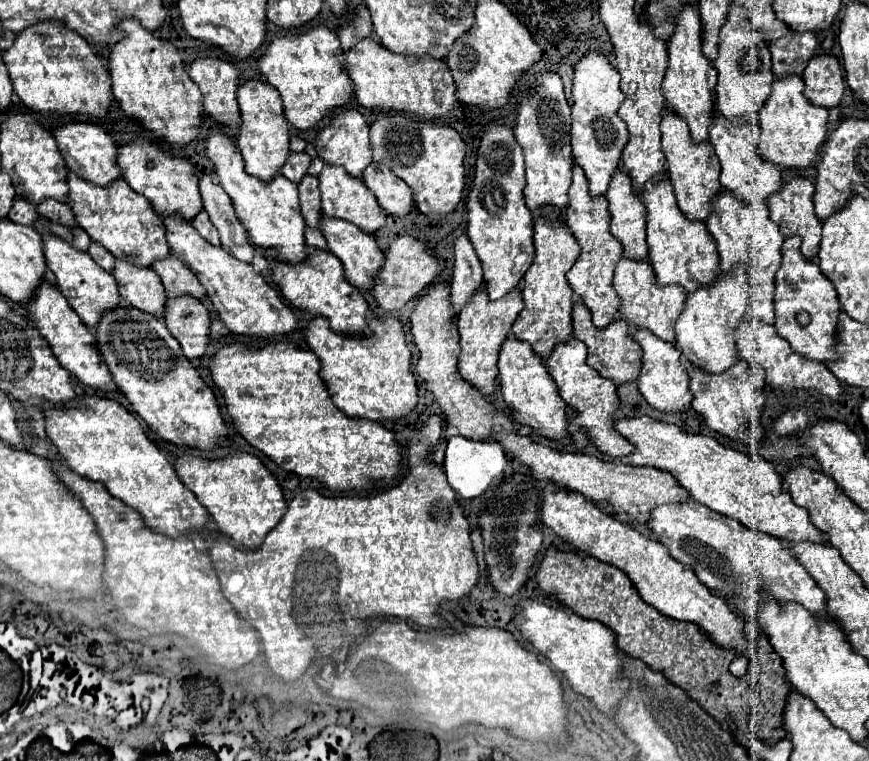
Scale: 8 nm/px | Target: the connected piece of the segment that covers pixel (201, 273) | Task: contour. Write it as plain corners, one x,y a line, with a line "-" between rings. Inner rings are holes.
166,215
164,227
170,253
176,255
198,277
220,319
232,333
270,337
296,329
294,313
282,303
278,293
262,279
262,275
252,269
250,263
234,259
224,247
214,247
212,243
206,243
206,239
202,239
202,235
194,231
194,225
186,219
180,219
180,215

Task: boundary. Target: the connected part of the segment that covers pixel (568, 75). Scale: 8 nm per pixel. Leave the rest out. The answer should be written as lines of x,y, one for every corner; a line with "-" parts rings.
560,63
560,67
558,67
558,75
560,75
562,81
564,81
564,91
566,91
566,97
568,97
570,105
572,105
572,97
570,97
570,89
572,89
572,65

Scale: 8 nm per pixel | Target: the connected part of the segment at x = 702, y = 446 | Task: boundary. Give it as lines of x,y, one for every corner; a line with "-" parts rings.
648,415
624,417
614,421
616,431
634,445
634,451
618,461
626,465
650,465
672,473
690,497
716,513
732,517
750,529
758,529
788,541
826,541
824,535
810,523
808,511
794,505
788,491
782,489
782,479
760,455
744,455
720,445
714,437
686,433
678,425
656,421

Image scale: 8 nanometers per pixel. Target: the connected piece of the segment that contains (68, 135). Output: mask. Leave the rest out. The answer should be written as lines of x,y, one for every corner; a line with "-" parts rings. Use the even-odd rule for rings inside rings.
80,121
64,123
54,131
54,137
58,143
58,151
66,159
68,169
74,171
78,177
102,187
108,185
110,179
114,181
120,177
120,167
116,165
116,143
100,125
80,123

